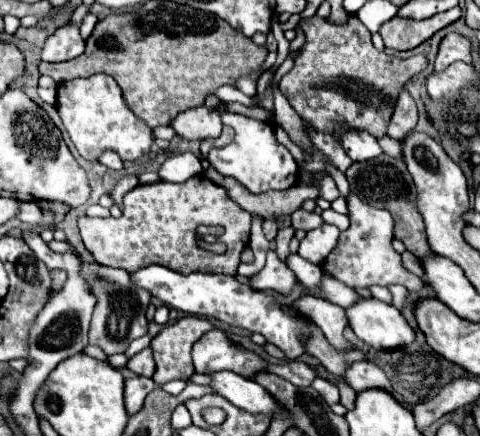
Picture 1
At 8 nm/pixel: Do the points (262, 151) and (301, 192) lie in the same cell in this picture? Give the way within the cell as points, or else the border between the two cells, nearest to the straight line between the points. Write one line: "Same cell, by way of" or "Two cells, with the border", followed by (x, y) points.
Two cells, with the border (226, 177), (237, 179), (238, 183), (241, 183), (254, 195), (268, 192), (270, 189), (287, 191), (299, 182)

